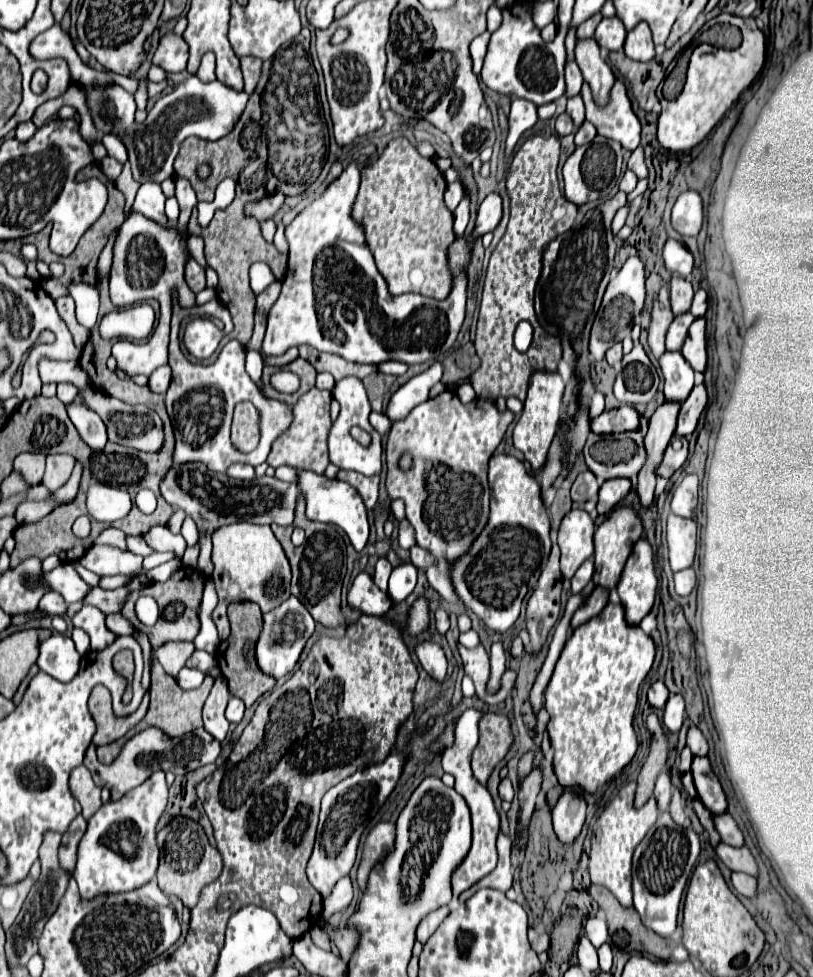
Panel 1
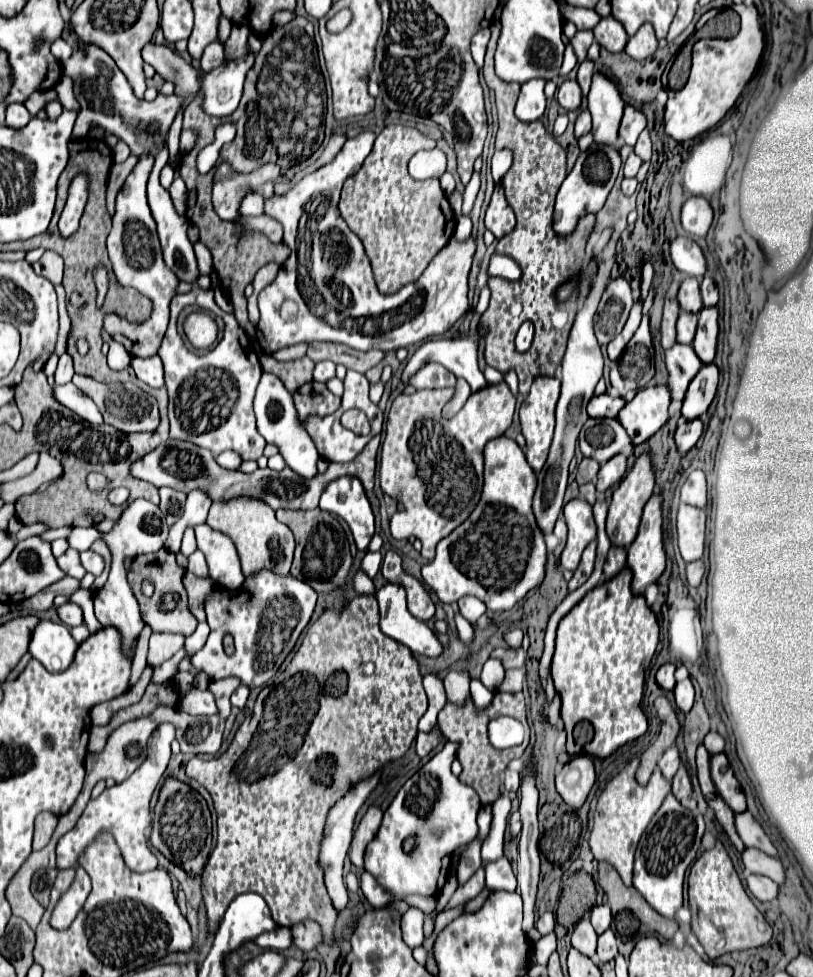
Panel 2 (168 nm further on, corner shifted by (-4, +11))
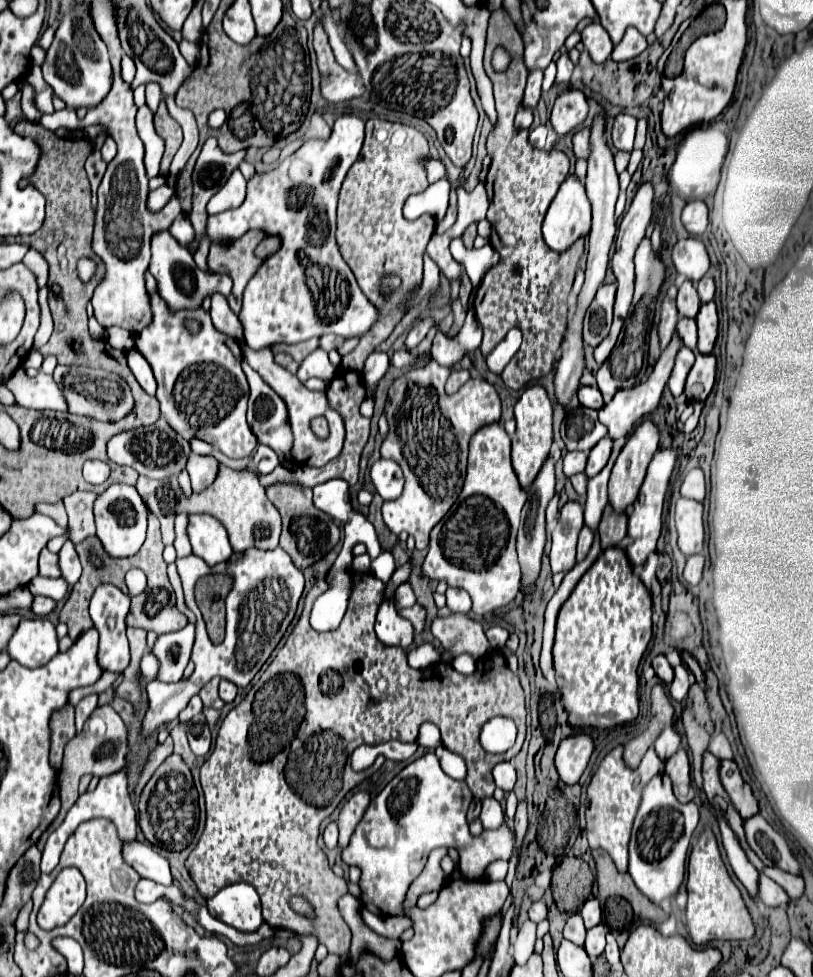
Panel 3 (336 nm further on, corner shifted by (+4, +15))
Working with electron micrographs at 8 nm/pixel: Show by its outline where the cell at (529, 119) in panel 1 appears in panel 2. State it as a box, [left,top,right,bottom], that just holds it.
[516,79,546,123]

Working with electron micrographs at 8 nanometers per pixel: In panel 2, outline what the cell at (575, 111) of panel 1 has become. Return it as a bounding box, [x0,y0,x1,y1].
[574,109,592,139]

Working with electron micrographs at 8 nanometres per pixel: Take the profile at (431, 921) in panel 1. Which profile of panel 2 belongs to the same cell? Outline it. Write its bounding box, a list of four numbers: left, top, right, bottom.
[456,839,482,886]

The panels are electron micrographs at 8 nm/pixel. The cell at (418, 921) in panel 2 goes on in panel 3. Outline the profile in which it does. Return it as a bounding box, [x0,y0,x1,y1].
[404,849,448,907]

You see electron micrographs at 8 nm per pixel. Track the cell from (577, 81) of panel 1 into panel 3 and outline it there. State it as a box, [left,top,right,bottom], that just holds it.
[550,89,588,135]

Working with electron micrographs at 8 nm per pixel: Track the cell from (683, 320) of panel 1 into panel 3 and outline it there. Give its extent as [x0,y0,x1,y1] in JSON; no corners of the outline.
[676,317,696,351]

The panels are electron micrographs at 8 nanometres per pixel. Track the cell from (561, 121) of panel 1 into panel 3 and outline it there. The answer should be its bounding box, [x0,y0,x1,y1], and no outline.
[530,125,548,147]

